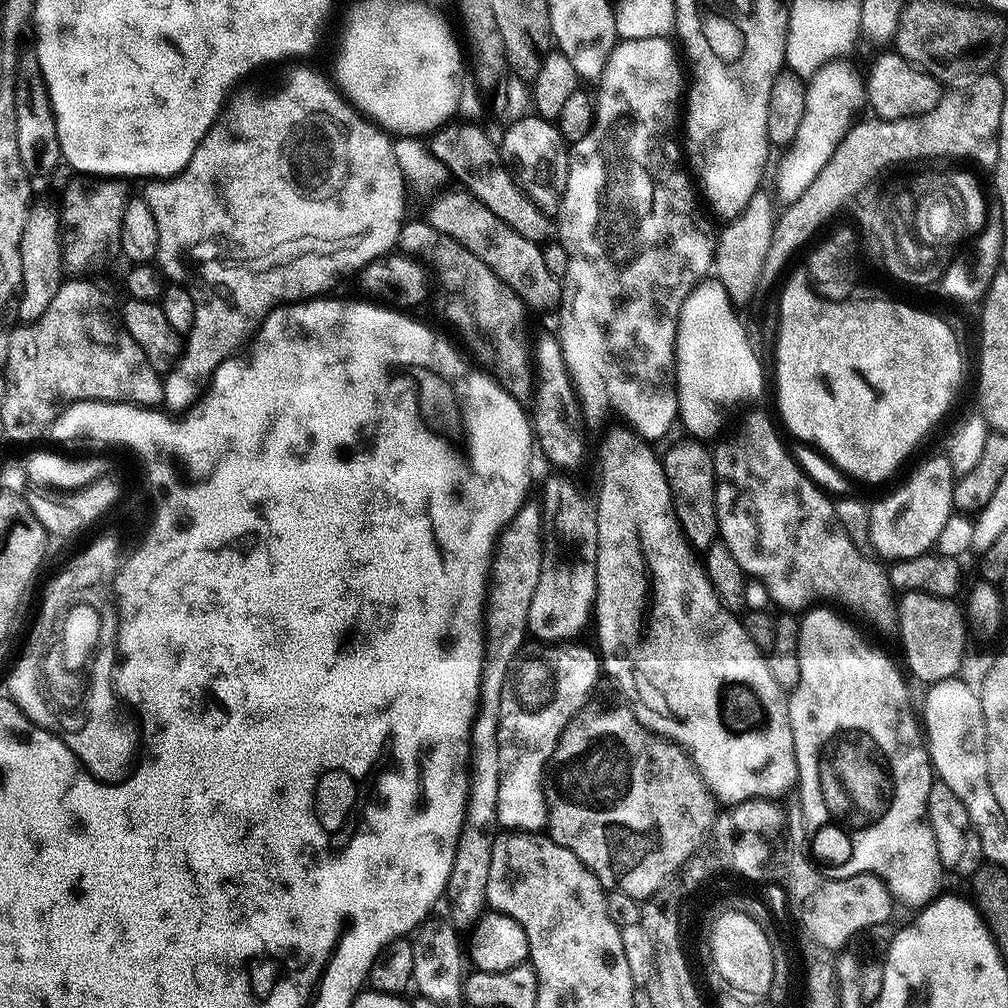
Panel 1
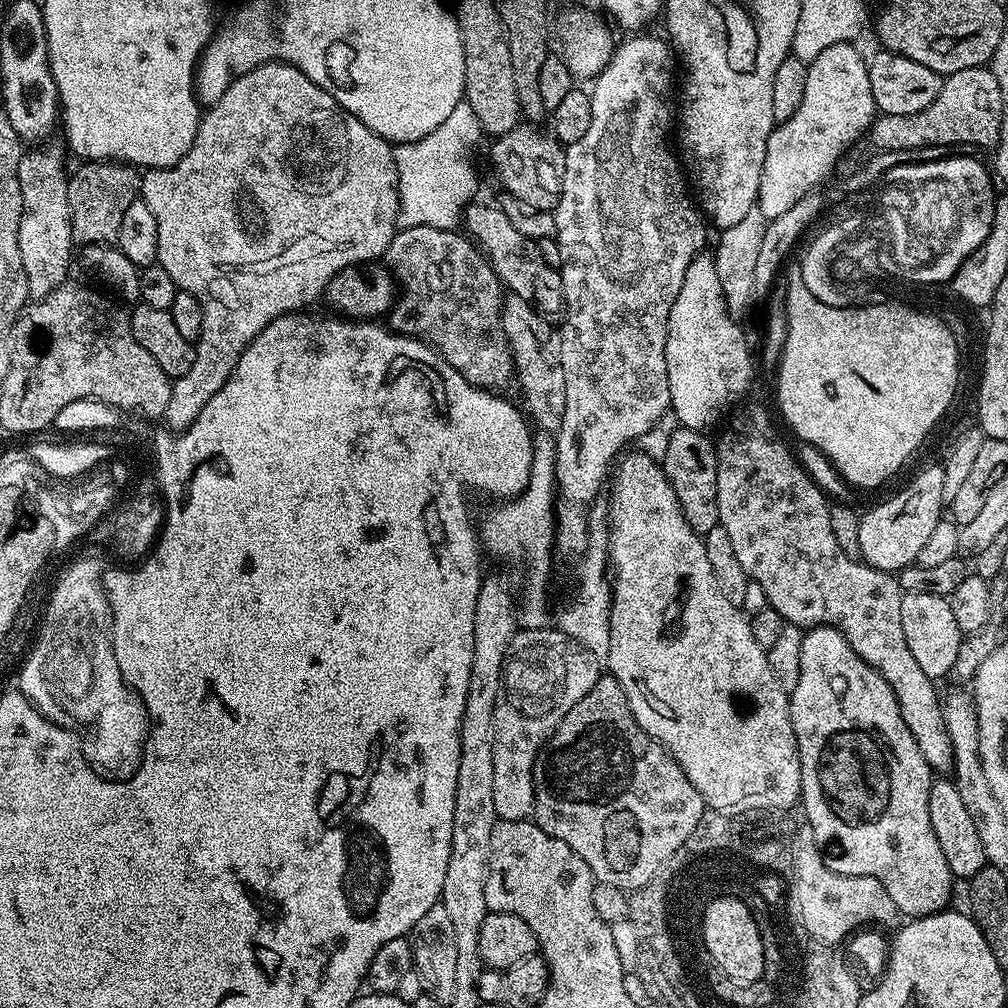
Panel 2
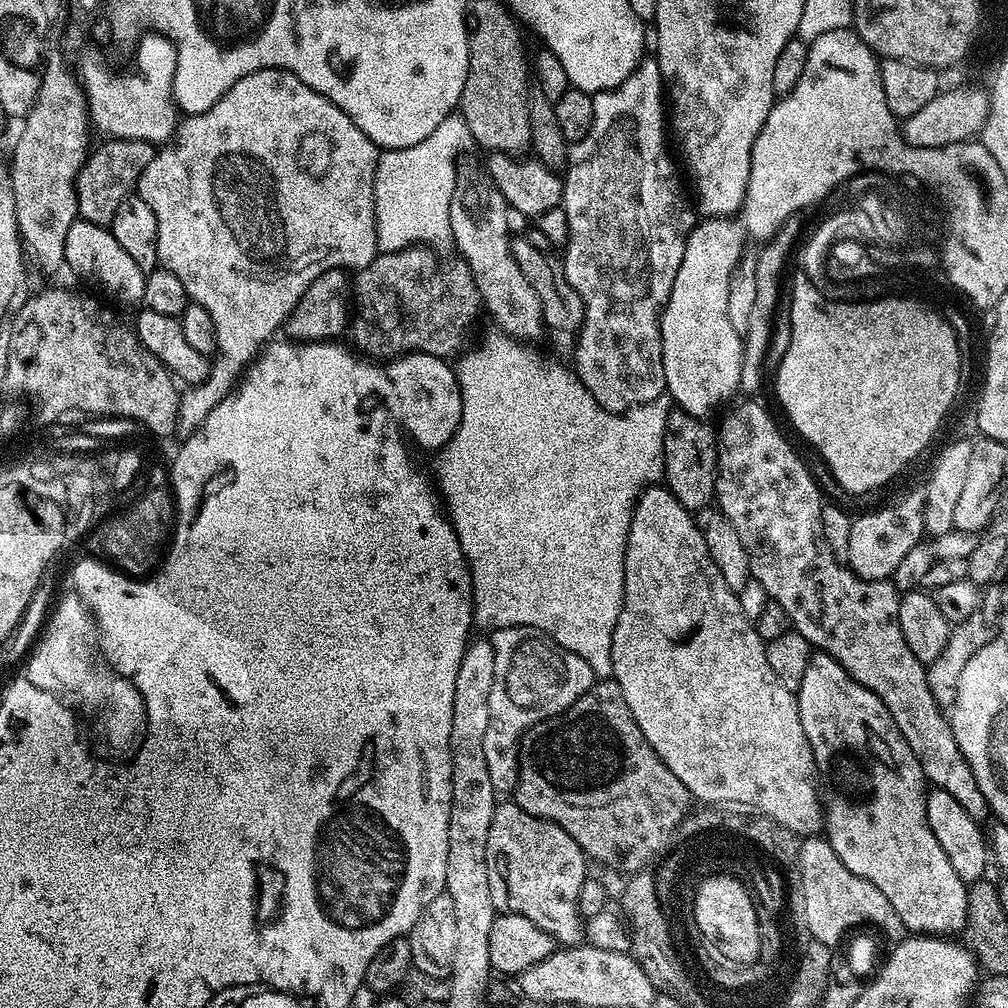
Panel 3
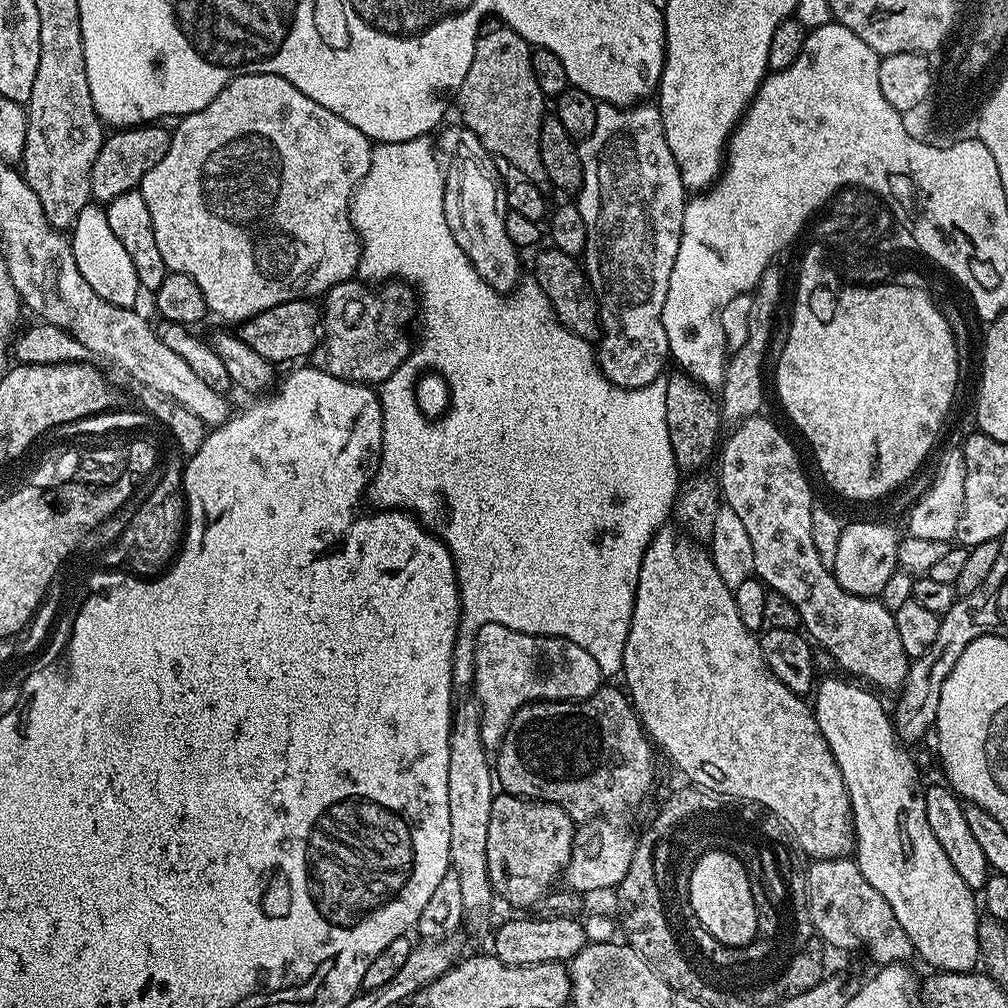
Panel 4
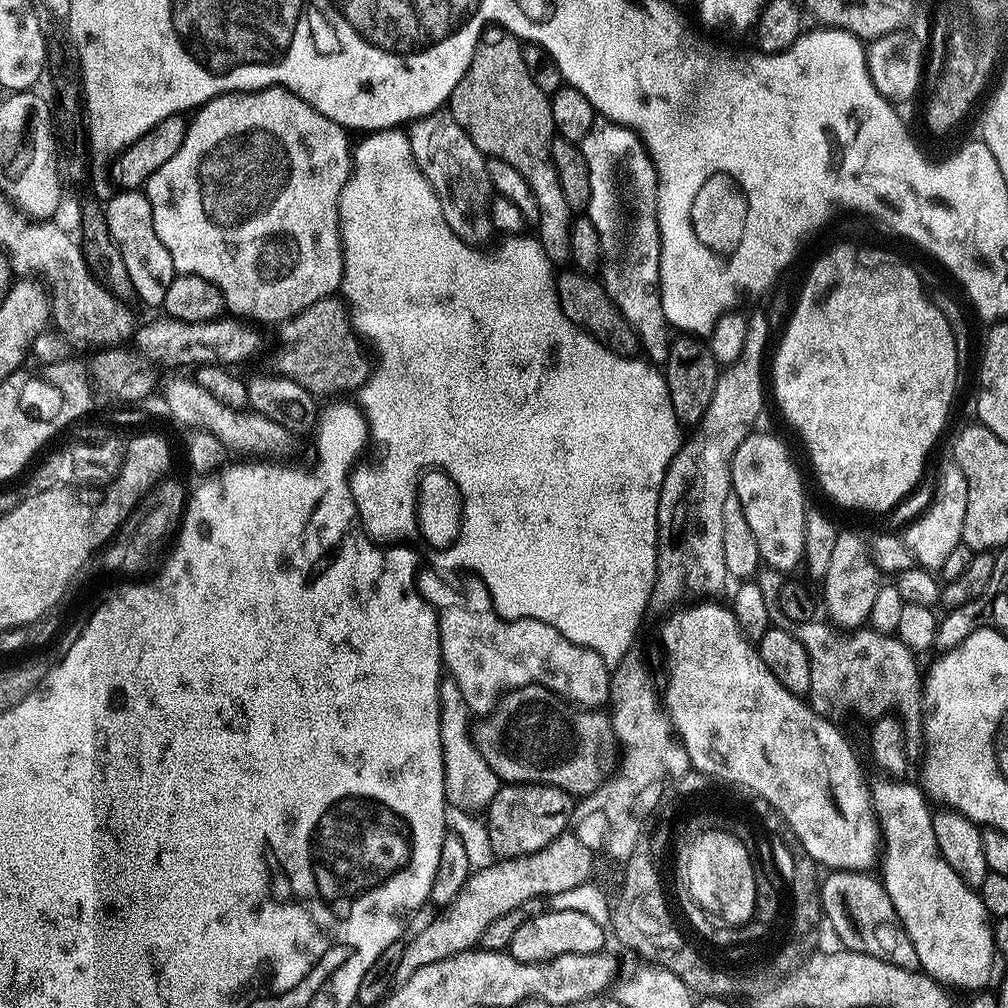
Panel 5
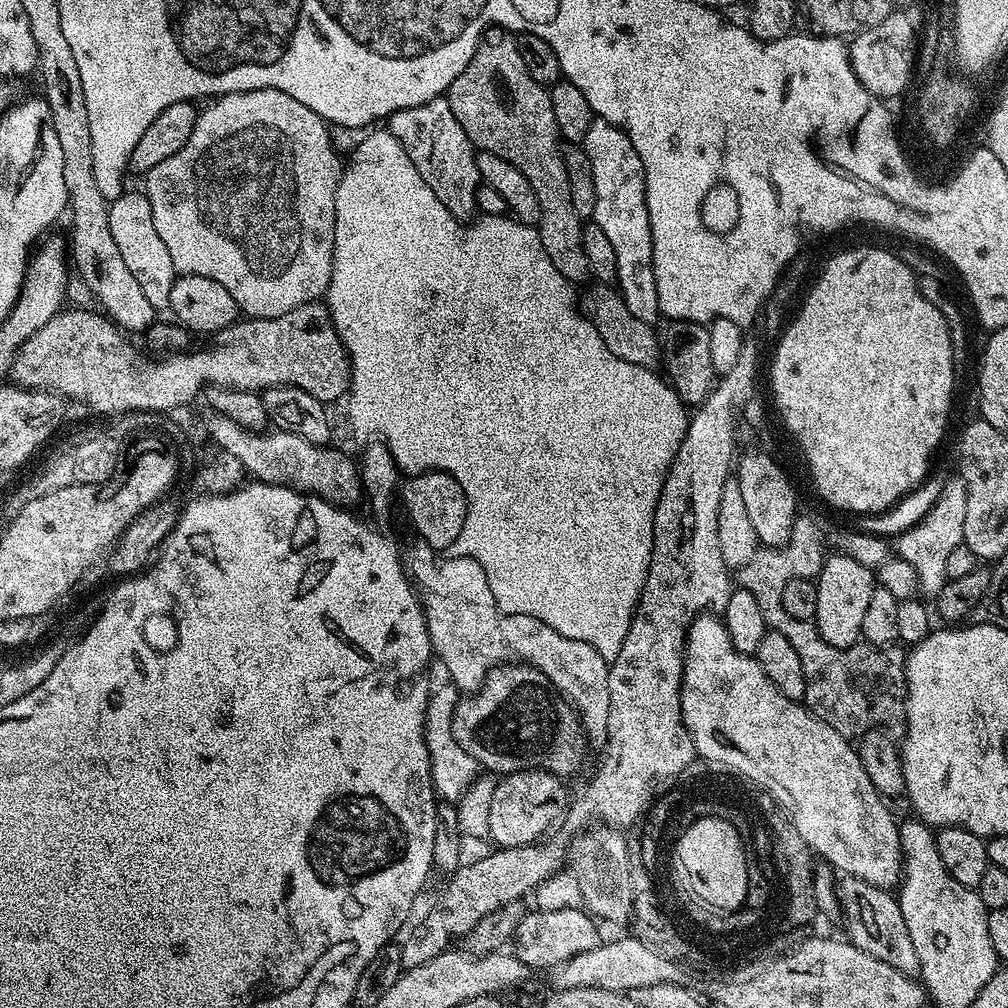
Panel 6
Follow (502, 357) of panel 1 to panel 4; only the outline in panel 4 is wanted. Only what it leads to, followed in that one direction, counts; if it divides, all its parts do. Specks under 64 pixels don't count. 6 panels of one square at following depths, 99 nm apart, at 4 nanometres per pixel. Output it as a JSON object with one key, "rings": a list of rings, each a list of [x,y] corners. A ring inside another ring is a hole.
{"rings":[[[359,279],[343,280],[341,284],[335,284],[322,296],[322,319],[324,322],[324,333],[320,339],[320,344],[315,348],[310,357],[311,363],[315,367],[320,368],[326,374],[334,374],[334,378],[342,378],[343,380],[353,380],[356,384],[367,384],[369,386],[379,386],[386,378],[390,378],[390,374],[394,374],[394,370],[398,370],[402,366],[402,362],[408,360],[409,354],[414,347],[414,340],[408,337],[408,327],[413,327],[414,321],[418,316],[418,297],[411,284],[403,280],[389,280],[381,283],[379,286],[369,286],[367,283],[361,282]]]}

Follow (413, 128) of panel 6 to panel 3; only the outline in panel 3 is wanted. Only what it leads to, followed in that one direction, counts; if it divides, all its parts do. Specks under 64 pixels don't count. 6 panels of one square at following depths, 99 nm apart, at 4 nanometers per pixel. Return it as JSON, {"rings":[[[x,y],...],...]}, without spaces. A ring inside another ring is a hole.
{"rings":[[[468,164],[456,169],[456,189],[454,198],[450,202],[450,230],[452,244],[457,248],[459,259],[463,260],[472,271],[474,282],[480,291],[480,302],[485,313],[492,315],[492,320],[499,331],[511,336],[514,340],[536,342],[543,332],[546,332],[542,302],[538,302],[538,294],[534,294],[534,286],[526,282],[526,274],[518,270],[518,262],[512,257],[513,237],[508,236],[508,216],[510,209],[506,198],[494,186],[494,182],[483,171],[480,172],[474,165]]]}

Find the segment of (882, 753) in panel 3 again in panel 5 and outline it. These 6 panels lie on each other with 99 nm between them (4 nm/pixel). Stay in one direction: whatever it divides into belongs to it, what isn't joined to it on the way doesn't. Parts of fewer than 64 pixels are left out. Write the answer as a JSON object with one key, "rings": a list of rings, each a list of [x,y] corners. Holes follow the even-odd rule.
{"rings":[[[882,779],[886,780],[871,781],[870,784],[872,810],[875,813],[879,829],[879,839],[882,841],[882,855],[878,860],[878,869],[880,868],[878,876],[883,883],[886,894],[890,894],[890,902],[894,902],[894,910],[898,910],[898,918],[903,922],[906,934],[910,934],[910,942],[914,942],[914,951],[918,953],[920,968],[927,972],[928,975],[934,977],[940,984],[949,986],[954,990],[957,990],[956,988],[978,988],[974,990],[987,989],[984,987],[992,980],[992,967],[995,966],[996,960],[998,961],[998,953],[996,951],[996,942],[994,939],[994,928],[990,923],[990,917],[986,910],[986,906],[982,906],[980,893],[966,882],[962,882],[962,878],[958,878],[958,874],[954,874],[954,870],[950,870],[950,862],[946,862],[946,858],[942,858],[942,854],[938,850],[938,841],[934,839],[934,822],[932,821],[933,809],[931,807],[928,808],[928,804],[930,805],[929,797],[925,795],[919,787],[916,789],[914,785],[907,784],[907,779]]]}

